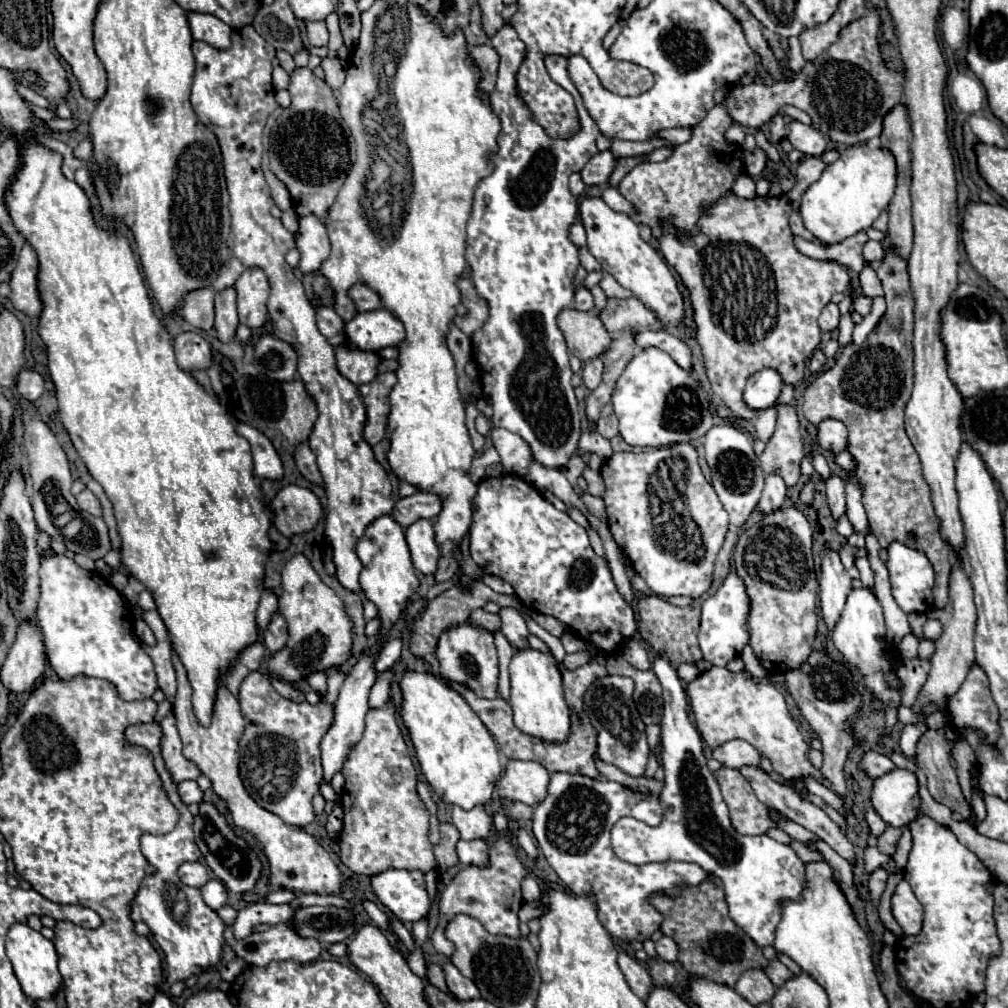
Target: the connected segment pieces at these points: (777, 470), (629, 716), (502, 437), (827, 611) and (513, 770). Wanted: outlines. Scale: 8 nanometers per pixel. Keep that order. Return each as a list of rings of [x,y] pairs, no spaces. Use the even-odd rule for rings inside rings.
[[[779,406],[777,428],[767,442],[765,452],[759,456],[759,462],[765,474],[777,474],[785,480],[787,488],[795,486],[801,472],[799,464],[803,458],[803,442],[799,432],[799,420],[793,406]]]
[[[603,676],[597,678],[583,694],[583,710],[589,716],[591,726],[597,730],[597,754],[605,764],[613,764],[629,776],[641,776],[647,758],[647,734],[637,708],[633,704],[633,680],[627,676]]]
[[[493,428],[491,440],[501,456],[501,464],[505,472],[517,478],[525,478],[529,474],[529,464],[533,460],[527,442],[505,428]]]
[[[827,550],[819,574],[819,598],[821,598],[821,614],[829,634],[835,630],[841,618],[849,592],[851,592],[851,578],[839,560],[839,554]]]
[[[507,760],[505,772],[497,780],[497,794],[501,798],[535,804],[545,798],[549,786],[549,772],[539,762]]]

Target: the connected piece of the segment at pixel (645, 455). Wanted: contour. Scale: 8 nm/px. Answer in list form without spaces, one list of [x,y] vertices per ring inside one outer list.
[[[689,442],[671,444],[667,448],[647,452],[615,452],[601,468],[605,480],[605,506],[609,530],[629,558],[633,570],[647,582],[657,596],[691,596],[699,598],[711,586],[711,572],[715,556],[723,546],[729,530],[729,518],[721,506],[715,490],[701,474],[697,464],[697,450]]]

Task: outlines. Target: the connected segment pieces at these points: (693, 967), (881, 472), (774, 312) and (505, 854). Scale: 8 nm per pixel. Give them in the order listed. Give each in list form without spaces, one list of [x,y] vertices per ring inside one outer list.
[[[709,874],[699,886],[687,886],[675,898],[653,896],[651,902],[663,914],[661,932],[677,942],[679,962],[689,974],[705,976],[717,984],[733,988],[743,972],[769,966],[769,960],[757,946],[753,946],[753,940],[729,918],[723,884],[717,876]]]
[[[889,248],[877,270],[877,276],[885,290],[887,316],[867,336],[867,340],[861,344],[861,348],[855,344],[845,346],[841,350],[841,356],[837,358],[835,366],[825,370],[823,374],[819,374],[805,388],[803,412],[811,424],[817,424],[823,418],[837,418],[847,426],[847,430],[849,430],[847,452],[857,462],[855,470],[849,470],[849,478],[857,478],[857,482],[863,486],[861,502],[867,512],[871,532],[877,536],[877,540],[883,548],[889,546],[889,542],[899,540],[917,550],[925,550],[925,554],[931,560],[935,574],[937,574],[933,594],[935,594],[937,606],[943,606],[943,600],[947,600],[947,590],[949,590],[953,554],[949,550],[949,544],[939,536],[939,520],[933,512],[929,486],[923,480],[917,452],[915,452],[913,444],[909,442],[909,438],[905,434],[905,426],[903,426],[903,410],[905,410],[905,404],[909,402],[911,390],[913,390],[913,312],[915,312],[915,298],[913,298],[911,284],[909,284],[907,262],[893,248]]]
[[[807,156],[797,168],[797,184],[789,192],[767,198],[757,196],[753,200],[739,196],[721,198],[721,202],[713,204],[697,222],[697,236],[677,234],[673,228],[665,228],[665,236],[659,242],[667,264],[673,266],[689,290],[695,318],[695,340],[701,346],[707,378],[711,380],[713,392],[735,414],[741,414],[741,418],[753,416],[753,410],[745,410],[741,404],[741,394],[751,374],[763,368],[773,368],[786,385],[797,385],[803,381],[805,360],[821,340],[817,318],[821,310],[831,302],[831,296],[835,292],[845,292],[850,285],[850,276],[845,266],[803,256],[793,246],[793,234],[787,222],[793,206],[801,204],[801,194],[823,174],[823,170],[825,162],[821,158]]]
[[[499,838],[493,844],[493,854],[489,858],[487,866],[467,866],[463,868],[445,888],[445,892],[439,898],[439,924],[431,936],[431,942],[439,954],[451,956],[453,954],[453,942],[445,938],[445,926],[455,914],[469,914],[477,918],[485,930],[491,934],[507,934],[517,938],[519,936],[519,918],[517,910],[523,904],[521,898],[521,880],[527,874],[525,866],[517,860],[515,850],[505,838]]]

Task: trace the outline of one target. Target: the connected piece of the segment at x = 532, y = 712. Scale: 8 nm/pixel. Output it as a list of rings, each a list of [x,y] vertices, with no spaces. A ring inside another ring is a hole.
[[[533,648],[515,652],[511,666],[511,708],[515,726],[539,740],[561,744],[571,734],[571,718],[569,718],[569,706],[563,698],[563,686],[561,686],[561,674],[555,666],[555,658],[541,654]]]

